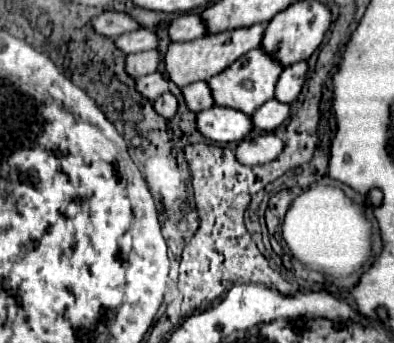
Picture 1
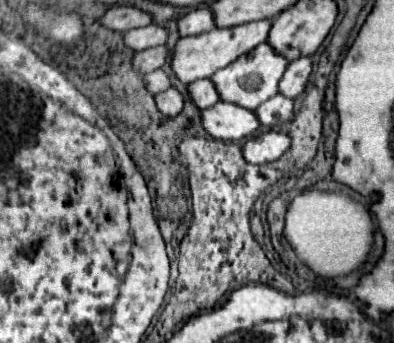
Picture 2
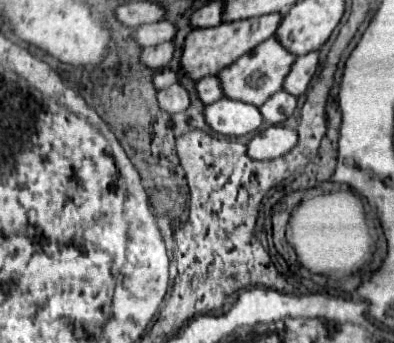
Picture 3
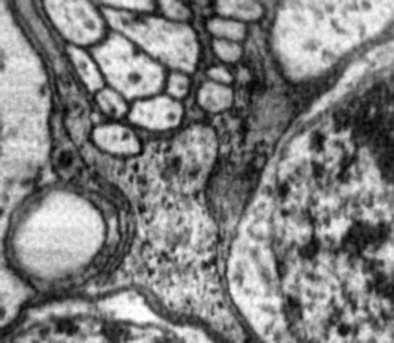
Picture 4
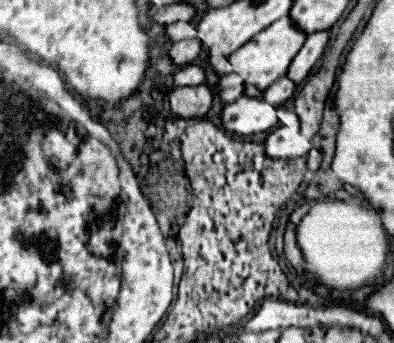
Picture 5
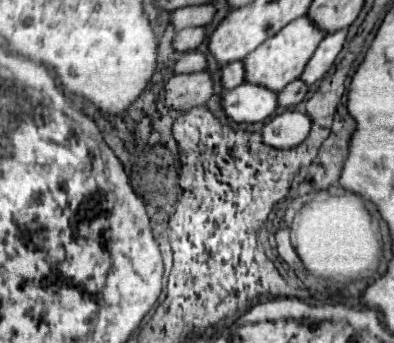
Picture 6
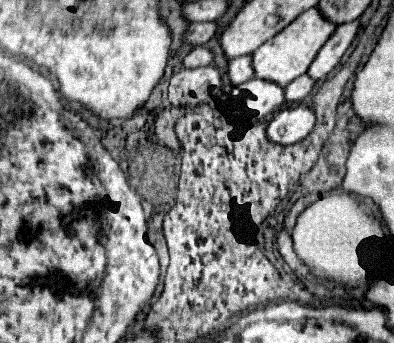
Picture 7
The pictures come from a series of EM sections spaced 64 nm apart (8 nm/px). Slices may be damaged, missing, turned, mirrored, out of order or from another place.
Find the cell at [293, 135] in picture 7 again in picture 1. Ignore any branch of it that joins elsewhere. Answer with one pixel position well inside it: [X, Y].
[262, 149]

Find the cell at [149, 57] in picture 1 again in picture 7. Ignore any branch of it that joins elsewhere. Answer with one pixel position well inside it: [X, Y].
[199, 34]

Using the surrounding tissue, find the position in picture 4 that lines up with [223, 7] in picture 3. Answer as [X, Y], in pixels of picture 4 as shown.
[170, 7]

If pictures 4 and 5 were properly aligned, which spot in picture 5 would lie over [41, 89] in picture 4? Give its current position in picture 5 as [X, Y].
[344, 82]

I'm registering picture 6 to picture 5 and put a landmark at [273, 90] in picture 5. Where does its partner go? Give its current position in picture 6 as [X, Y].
[281, 97]

